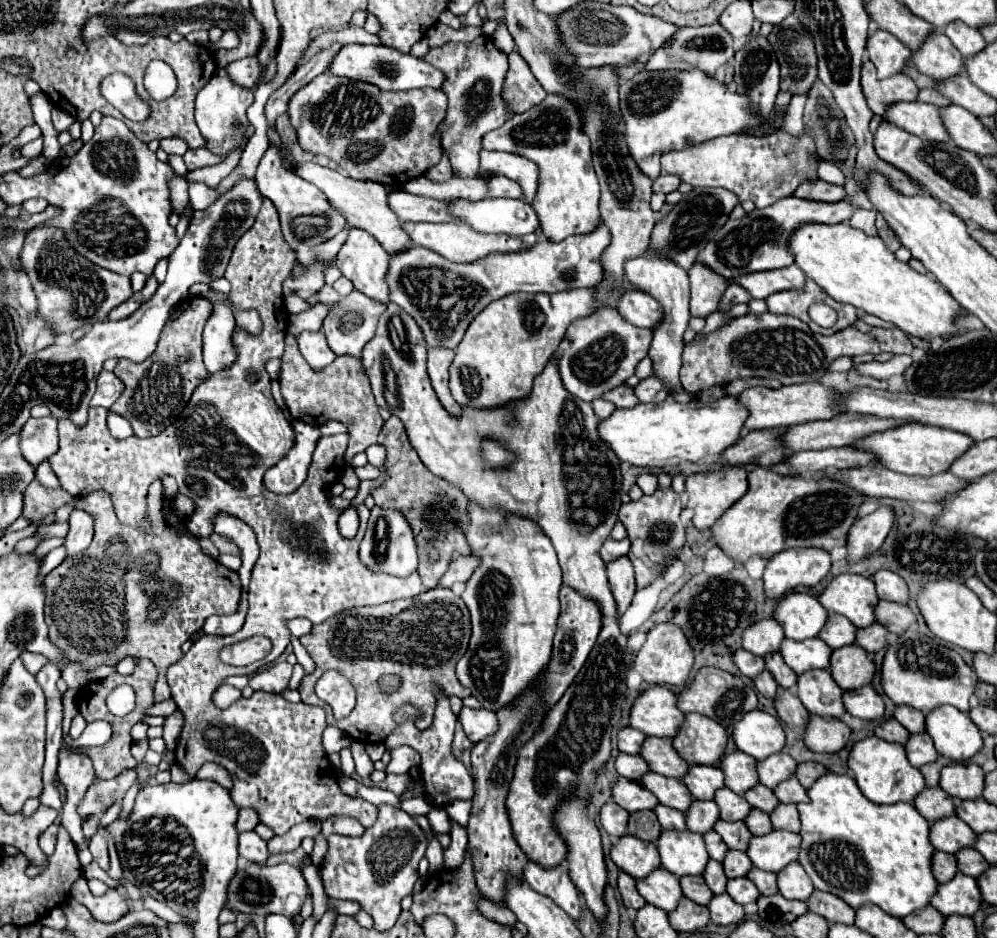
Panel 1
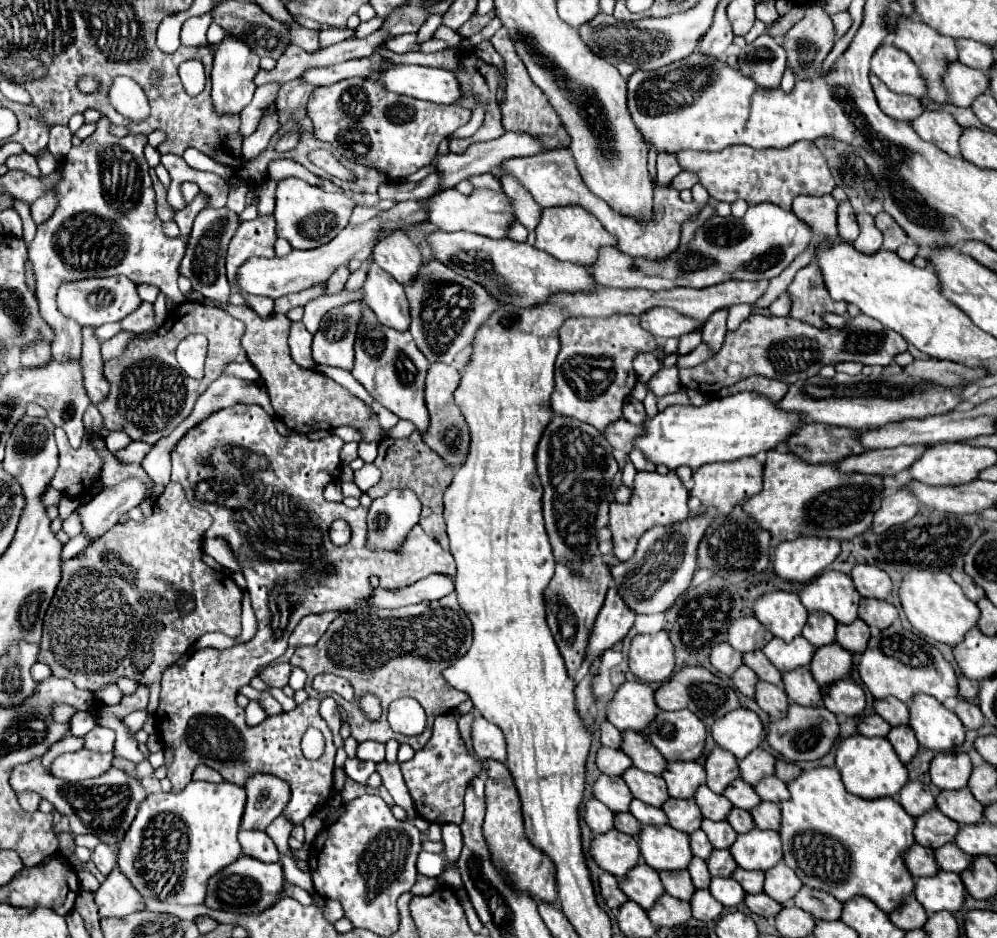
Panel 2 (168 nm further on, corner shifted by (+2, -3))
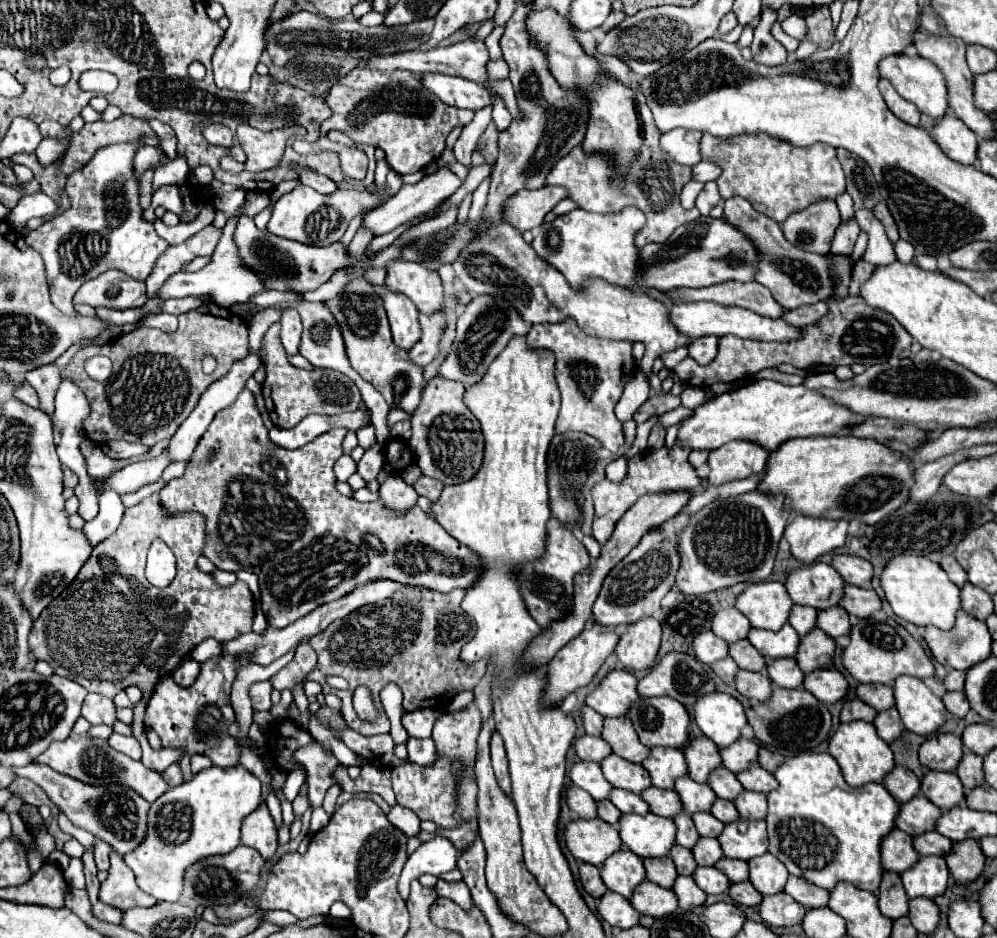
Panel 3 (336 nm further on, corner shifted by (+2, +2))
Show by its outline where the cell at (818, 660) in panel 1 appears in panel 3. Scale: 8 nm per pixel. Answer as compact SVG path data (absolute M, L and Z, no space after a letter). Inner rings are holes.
M784 624L782 630L778 632L752 628L748 634L748 640L764 658L770 658L770 660L788 658L788 656L792 658L796 656L798 646L800 646L800 636L790 624Z

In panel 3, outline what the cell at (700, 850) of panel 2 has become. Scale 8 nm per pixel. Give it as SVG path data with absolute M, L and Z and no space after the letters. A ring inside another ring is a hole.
M678 814L674 818L674 824L678 828L678 832L676 832L676 844L680 844L684 848L692 848L694 842L698 842L700 834L698 834L698 830L694 830L694 822L692 822L690 814Z

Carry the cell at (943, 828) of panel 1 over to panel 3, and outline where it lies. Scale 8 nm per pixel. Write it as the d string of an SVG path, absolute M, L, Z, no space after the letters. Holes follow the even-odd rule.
M916 796L910 802L900 806L896 828L904 830L910 836L934 832L940 816L942 816L942 810L938 806L934 806L926 796Z

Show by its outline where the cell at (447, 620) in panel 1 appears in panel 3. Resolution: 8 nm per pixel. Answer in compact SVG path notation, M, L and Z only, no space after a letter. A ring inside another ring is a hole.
M456 588L448 594L436 590L406 590L396 592L384 604L372 604L354 610L342 620L332 622L324 632L312 636L308 644L318 654L316 668L306 676L322 686L322 694L338 694L342 698L342 712L346 724L358 734L372 736L390 732L390 720L382 708L380 690L394 682L404 694L404 714L414 712L422 706L434 704L436 710L444 710L450 698L462 690L474 690L486 672L486 662L466 666L460 662L460 650L476 634L474 620L462 612L462 590ZM326 676L342 676L348 680L348 690L336 692L326 684ZM356 686L368 686L376 692L376 704L380 718L376 724L364 722L352 708L352 692Z

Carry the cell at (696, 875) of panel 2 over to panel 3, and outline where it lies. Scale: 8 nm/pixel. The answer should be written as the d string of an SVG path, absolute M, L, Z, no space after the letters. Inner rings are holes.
M676 844L670 850L670 856L672 856L672 860L674 860L676 868L678 868L678 874L682 874L682 876L692 876L694 874L698 864L694 862L694 854L690 854L688 848L682 848L682 846Z

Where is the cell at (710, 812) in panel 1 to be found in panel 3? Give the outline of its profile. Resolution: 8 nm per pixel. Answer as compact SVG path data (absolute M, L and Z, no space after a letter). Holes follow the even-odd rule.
M652 786L642 792L642 798L650 804L650 812L654 812L658 816L674 818L674 814L684 812L676 790L660 790L660 788Z

